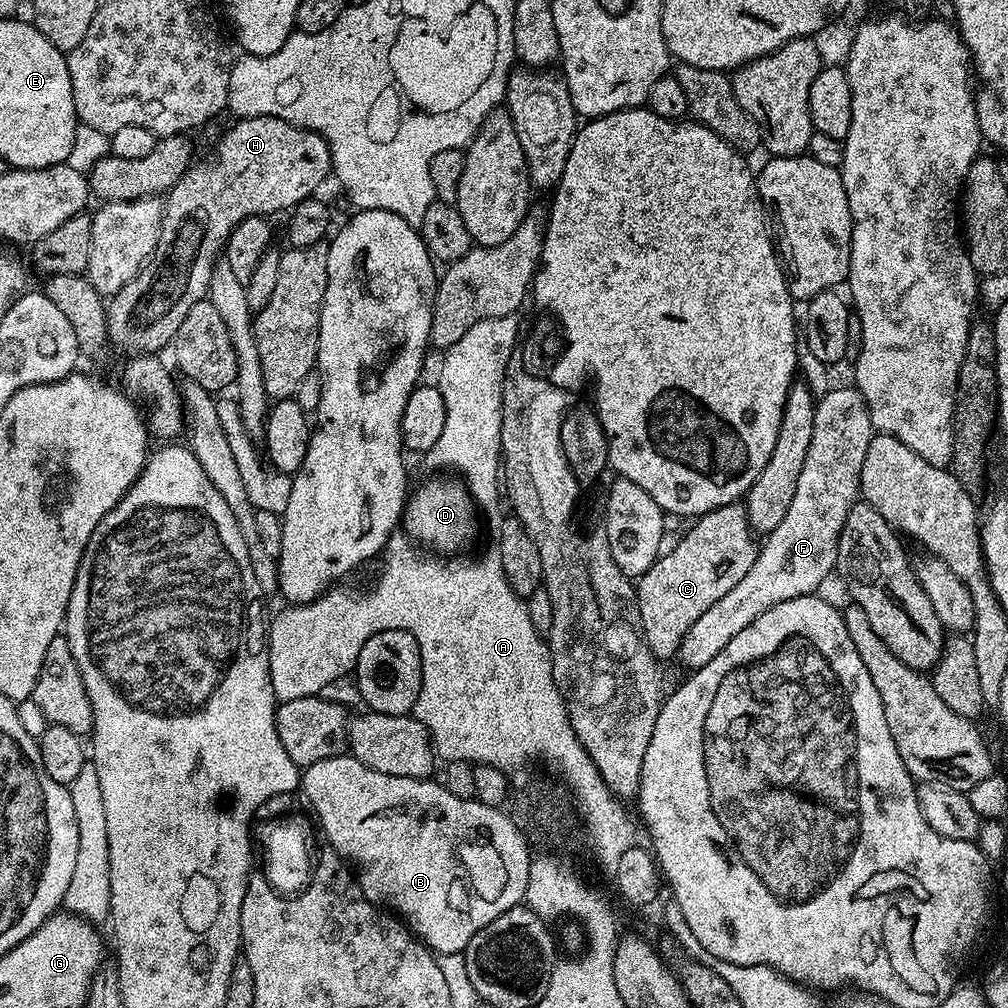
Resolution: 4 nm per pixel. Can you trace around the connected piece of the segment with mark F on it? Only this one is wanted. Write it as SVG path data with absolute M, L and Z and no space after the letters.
M854 386L848 388L832 388L823 397L816 401L814 410L814 428L810 434L810 450L806 450L806 462L802 465L802 475L798 478L798 490L794 490L794 502L790 502L790 511L782 522L772 532L767 533L765 544L759 545L754 566L746 570L746 578L734 586L724 597L718 598L694 626L682 638L678 660L695 670L706 666L734 638L741 630L746 630L758 614L766 614L770 606L778 606L778 602L790 602L790 598L802 598L813 595L816 588L828 575L833 575L836 559L838 558L838 538L842 534L842 526L850 514L853 504L857 503L860 496L860 475L862 462L866 462L866 446L870 446L874 429L870 422L870 414L862 394Z

